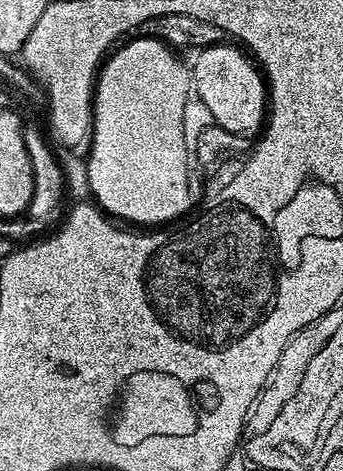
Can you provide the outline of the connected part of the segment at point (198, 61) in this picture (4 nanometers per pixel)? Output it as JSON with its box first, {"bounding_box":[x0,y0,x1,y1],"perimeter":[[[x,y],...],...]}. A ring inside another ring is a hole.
{"bounding_box":[183,43,268,135],"perimeter":[[[229,43],[213,44],[208,47],[192,45],[183,50],[188,83],[217,126],[239,135],[252,133],[257,128],[258,131],[265,122],[268,109],[268,88],[261,70],[243,48]]]}

